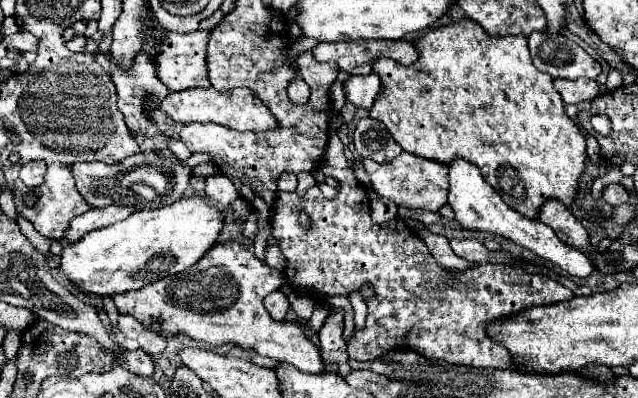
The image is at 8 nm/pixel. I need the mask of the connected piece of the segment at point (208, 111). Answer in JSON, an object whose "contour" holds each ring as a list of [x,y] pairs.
{"contour":[[[192,88],[182,92],[170,92],[164,102],[158,106],[166,116],[170,116],[174,122],[190,124],[190,122],[214,122],[226,128],[234,128],[238,132],[264,132],[276,128],[276,120],[268,112],[268,108],[260,102],[260,98],[254,98],[252,90],[248,88],[236,88],[230,92],[216,92],[214,88]]]}

